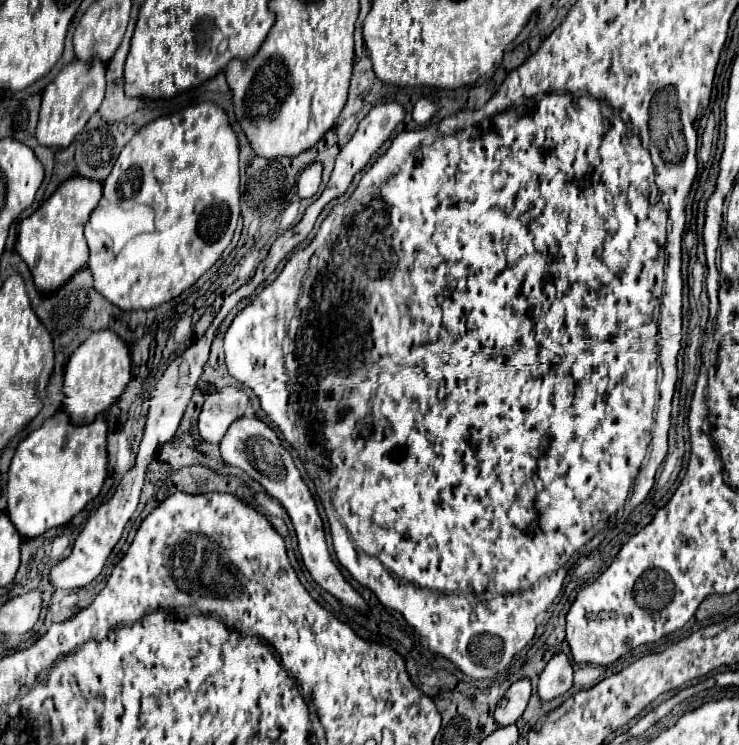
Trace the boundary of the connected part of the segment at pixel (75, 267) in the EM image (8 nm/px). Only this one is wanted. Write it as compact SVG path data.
M70 177L66 179L42 207L32 213L30 217L20 221L16 251L26 261L34 285L42 293L50 293L60 289L72 275L86 267L90 251L84 239L84 225L90 219L92 211L98 207L102 199L102 185L84 179L84 177Z

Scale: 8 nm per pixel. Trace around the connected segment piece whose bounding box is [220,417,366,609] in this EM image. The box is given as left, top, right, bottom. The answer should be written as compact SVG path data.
M240 417L236 423L232 423L228 428L222 443L220 443L220 455L222 459L232 465L238 467L242 471L246 471L254 481L258 481L274 499L278 499L284 509L288 511L296 537L298 537L298 545L300 545L300 553L302 553L302 561L308 567L312 579L326 591L330 591L334 597L340 599L342 605L352 605L354 609L366 609L362 597L352 589L352 585L342 577L338 565L332 561L328 545L326 545L326 537L324 537L324 525L316 507L316 499L310 493L308 485L304 483L298 467L294 465L294 459L290 455L288 449L282 447L276 431L272 427L268 427L262 419L258 417Z

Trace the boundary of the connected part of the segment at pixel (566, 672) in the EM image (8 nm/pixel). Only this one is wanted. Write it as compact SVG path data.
M556 653L548 665L544 667L540 681L538 681L538 695L542 701L550 701L560 697L572 687L572 661L566 653Z

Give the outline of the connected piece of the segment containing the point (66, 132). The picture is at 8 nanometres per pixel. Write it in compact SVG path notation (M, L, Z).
M76 59L70 65L66 65L54 77L52 83L48 83L48 87L44 89L44 95L42 95L42 109L40 109L40 119L38 119L38 127L36 127L36 141L40 145L64 149L74 141L74 137L84 129L84 125L98 111L98 107L104 99L104 87L106 87L104 73L106 73L106 69L100 61L96 61L90 67L84 61Z

